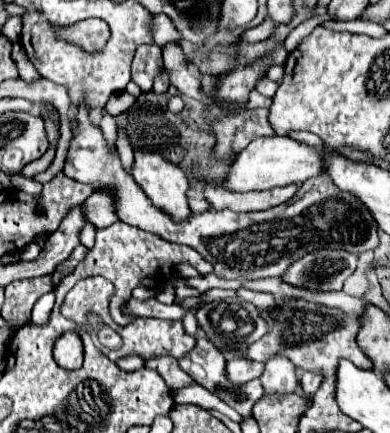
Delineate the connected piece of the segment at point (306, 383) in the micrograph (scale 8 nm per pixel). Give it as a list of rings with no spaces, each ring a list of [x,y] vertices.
[[[305,371],[305,373],[303,373],[303,379],[301,379],[301,383],[303,383],[303,391],[305,391],[307,395],[315,395],[315,391],[317,391],[317,389],[321,387],[321,383],[323,383],[321,377],[323,377],[321,373]]]

